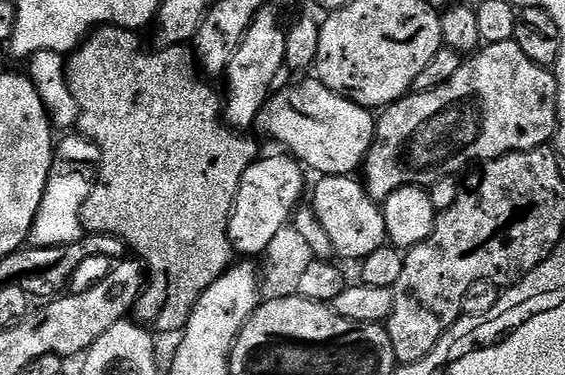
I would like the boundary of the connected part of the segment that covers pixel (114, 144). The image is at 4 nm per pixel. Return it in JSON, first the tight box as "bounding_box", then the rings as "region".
{"bounding_box":[66,27,261,335],"region":[[[119,27],[97,28],[95,32],[80,42],[78,48],[66,61],[68,86],[74,95],[74,99],[78,99],[79,132],[84,132],[100,148],[100,178],[95,178],[90,195],[82,207],[80,218],[84,224],[85,234],[107,233],[110,237],[118,237],[131,252],[133,249],[137,253],[133,254],[141,262],[146,263],[146,284],[139,301],[136,303],[135,320],[145,327],[151,327],[157,334],[160,332],[176,335],[183,330],[184,325],[190,319],[192,309],[198,303],[200,296],[206,291],[206,287],[210,287],[210,283],[218,280],[233,264],[234,254],[232,245],[228,241],[228,218],[232,215],[232,204],[236,202],[236,192],[242,175],[251,170],[261,153],[259,147],[248,138],[248,135],[241,135],[239,132],[228,128],[222,116],[221,98],[219,101],[216,98],[215,91],[208,86],[211,84],[198,76],[198,65],[194,60],[194,53],[191,48],[179,45],[178,47],[156,49],[151,51],[152,53],[147,53],[140,46],[140,41],[136,37],[139,36],[130,29]]]}

